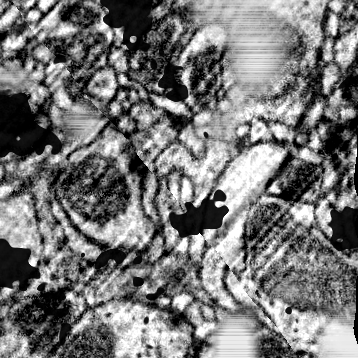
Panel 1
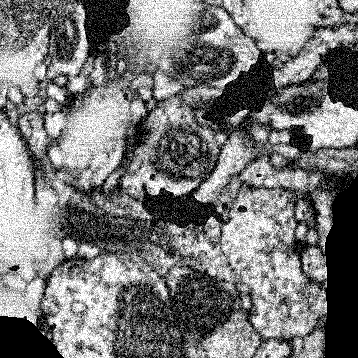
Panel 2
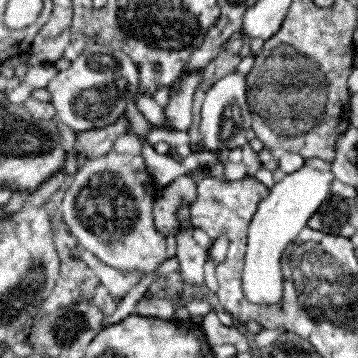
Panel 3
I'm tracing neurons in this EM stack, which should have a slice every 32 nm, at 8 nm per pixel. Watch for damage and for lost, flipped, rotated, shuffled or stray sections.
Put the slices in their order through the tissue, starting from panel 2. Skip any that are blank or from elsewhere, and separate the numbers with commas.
2, 1, 3

